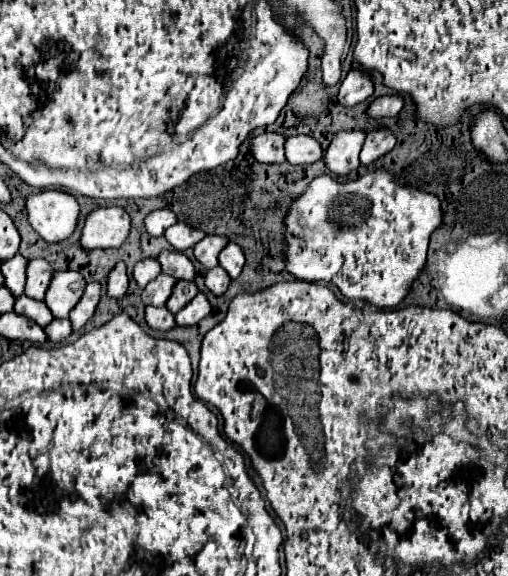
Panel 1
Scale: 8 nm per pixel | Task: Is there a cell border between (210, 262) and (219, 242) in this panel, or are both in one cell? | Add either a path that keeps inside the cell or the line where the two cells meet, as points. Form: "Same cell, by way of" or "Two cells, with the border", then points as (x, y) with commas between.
Same cell, by way of (210, 252)

